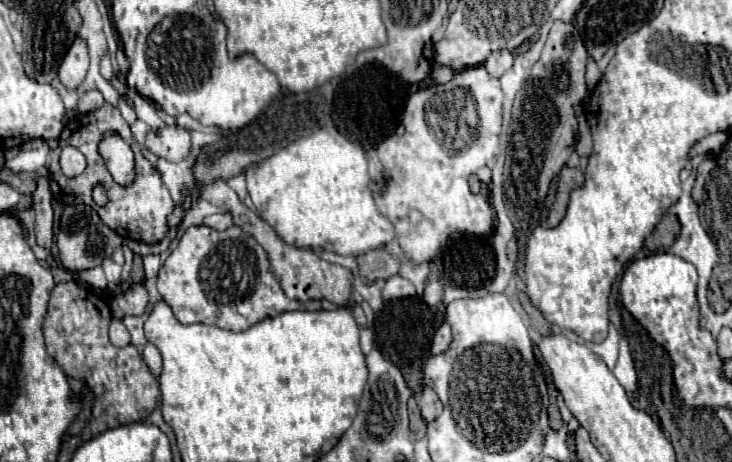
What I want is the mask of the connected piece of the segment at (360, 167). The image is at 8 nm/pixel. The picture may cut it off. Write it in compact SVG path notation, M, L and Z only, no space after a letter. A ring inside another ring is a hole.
M321 128L309 138L293 142L289 148L279 150L271 158L253 164L245 172L247 190L259 216L271 224L277 234L291 246L317 248L341 256L361 256L369 250L387 246L395 238L393 224L379 214L373 192L369 190L367 158L361 144L343 138L335 128Z

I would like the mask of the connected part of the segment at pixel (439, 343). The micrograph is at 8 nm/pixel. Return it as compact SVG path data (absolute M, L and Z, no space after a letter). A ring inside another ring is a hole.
M441 324L433 336L431 352L441 354L441 352L445 352L445 348L449 348L449 344L451 344L451 328L449 328L449 324Z

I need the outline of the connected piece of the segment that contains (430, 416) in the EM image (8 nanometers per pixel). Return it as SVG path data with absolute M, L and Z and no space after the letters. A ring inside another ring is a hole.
M425 386L423 392L421 392L421 398L419 398L419 408L421 408L423 420L425 420L425 422L431 422L431 420L435 420L435 418L441 414L443 404L441 404L441 400L437 398L437 394L435 394L431 388Z

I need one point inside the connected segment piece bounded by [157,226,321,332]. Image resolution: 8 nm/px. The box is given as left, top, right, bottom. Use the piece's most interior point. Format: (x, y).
(223, 278)

